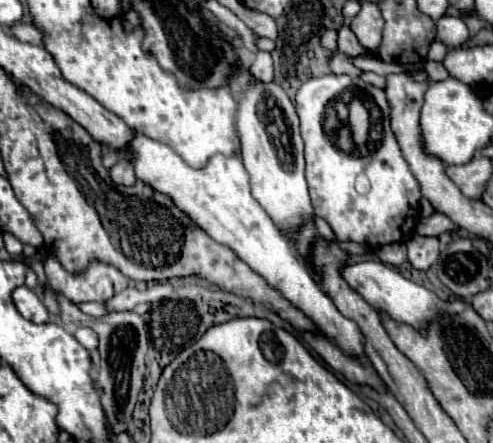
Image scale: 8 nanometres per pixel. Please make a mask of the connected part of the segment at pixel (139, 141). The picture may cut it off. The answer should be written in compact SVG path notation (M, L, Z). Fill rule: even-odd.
M133 130L133 144L129 144L125 152L119 152L119 158L127 158L141 182L149 184L155 192L169 196L177 208L181 208L181 212L185 212L201 230L205 230L219 244L231 248L239 260L249 264L249 268L255 270L271 288L277 288L285 300L289 300L295 308L301 308L301 312L305 312L305 316L309 316L309 320L321 328L321 334L343 354L357 360L359 364L369 360L365 356L365 336L361 336L357 324L345 318L335 308L333 300L315 284L289 242L279 234L267 212L253 198L249 188L249 172L245 172L239 154L213 156L205 168L191 168L167 144L151 140ZM129 152L133 152L133 156L129 156Z

